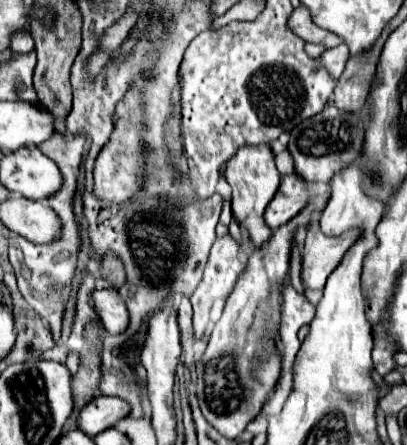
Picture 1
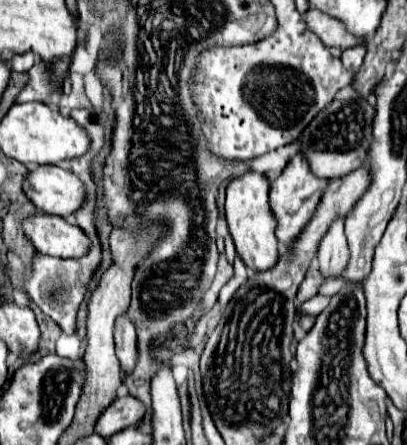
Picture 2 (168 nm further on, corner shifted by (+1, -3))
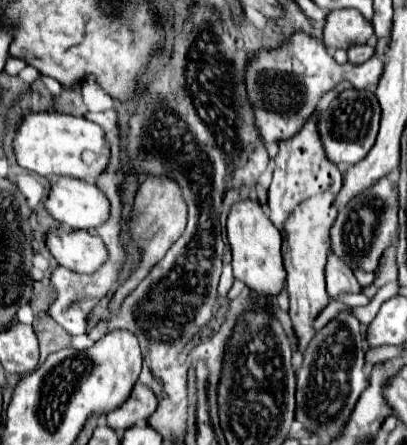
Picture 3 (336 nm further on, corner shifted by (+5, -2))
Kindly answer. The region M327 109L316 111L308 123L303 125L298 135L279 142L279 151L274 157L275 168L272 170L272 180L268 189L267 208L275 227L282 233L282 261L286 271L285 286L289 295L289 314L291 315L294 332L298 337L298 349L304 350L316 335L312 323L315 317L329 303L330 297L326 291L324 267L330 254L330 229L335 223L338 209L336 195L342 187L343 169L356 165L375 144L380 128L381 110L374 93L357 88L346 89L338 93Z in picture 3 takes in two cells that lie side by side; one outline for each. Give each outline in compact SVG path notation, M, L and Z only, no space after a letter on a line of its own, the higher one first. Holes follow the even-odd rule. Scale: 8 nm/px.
M357 88L338 93L327 109L316 111L316 132L328 162L341 168L356 165L375 144L380 128L381 110L374 93Z
M316 114L308 119L298 135L278 145L266 206L271 221L282 233L285 286L290 297L288 311L298 337L298 349L302 351L316 335L313 320L332 299L326 291L324 267L330 254L330 229L338 214L336 195L342 187L343 169L328 162L324 154L316 132Z

